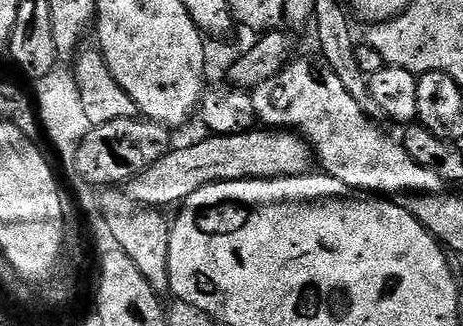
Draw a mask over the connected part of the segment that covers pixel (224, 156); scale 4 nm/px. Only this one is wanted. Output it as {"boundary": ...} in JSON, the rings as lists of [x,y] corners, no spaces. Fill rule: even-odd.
{"boundary":[[[252,129],[236,135],[208,134],[206,138],[200,143],[193,144],[192,147],[176,146],[161,161],[157,161],[157,165],[151,165],[149,169],[145,169],[145,173],[141,173],[126,184],[125,194],[140,207],[164,209],[163,207],[173,206],[172,208],[174,208],[176,205],[186,203],[190,195],[197,193],[197,189],[201,189],[205,185],[224,183],[225,181],[241,181],[246,184],[248,181],[257,179],[297,177],[308,174],[313,167],[313,152],[311,146],[307,144],[307,140],[282,129]]]}

